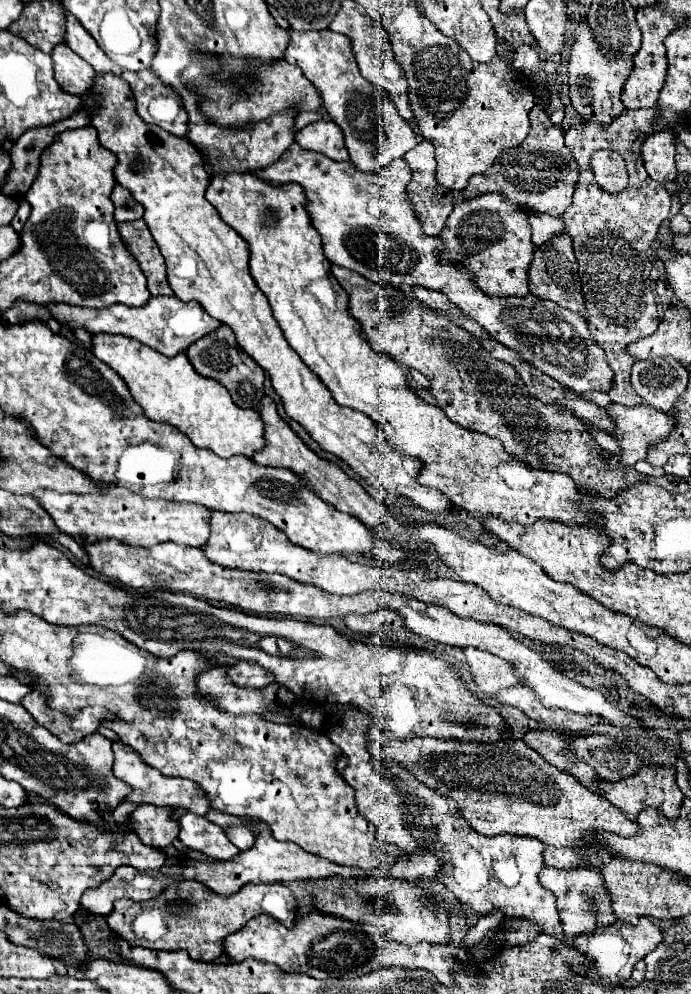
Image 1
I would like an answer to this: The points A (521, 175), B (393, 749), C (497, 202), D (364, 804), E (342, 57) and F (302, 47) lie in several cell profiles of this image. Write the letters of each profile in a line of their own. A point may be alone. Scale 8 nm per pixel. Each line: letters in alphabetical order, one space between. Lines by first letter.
A
B
C
D
E F

